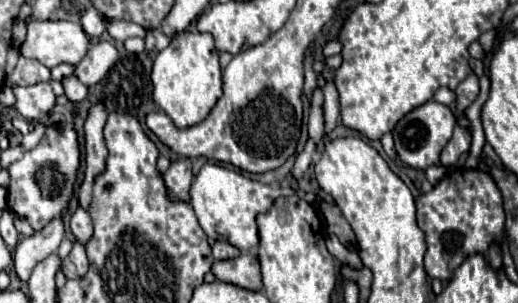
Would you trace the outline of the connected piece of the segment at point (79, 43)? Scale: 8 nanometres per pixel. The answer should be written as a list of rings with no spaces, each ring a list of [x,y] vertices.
[[[30,21],[20,55],[36,59],[46,67],[60,63],[76,65],[88,51],[90,41],[80,23],[70,21]]]

